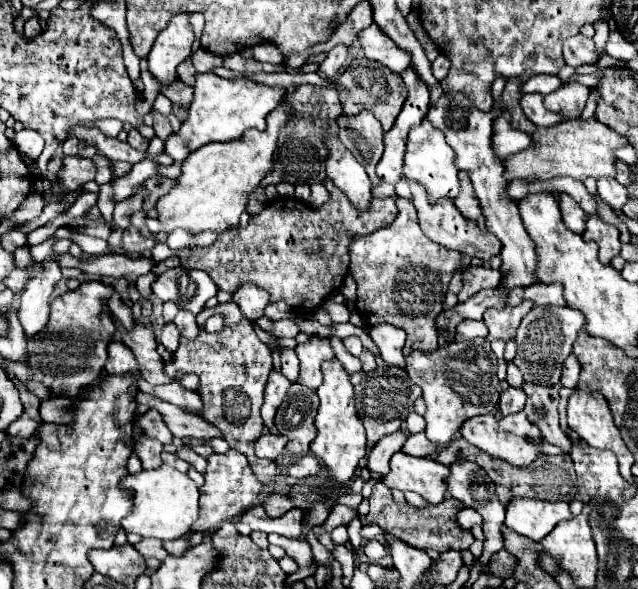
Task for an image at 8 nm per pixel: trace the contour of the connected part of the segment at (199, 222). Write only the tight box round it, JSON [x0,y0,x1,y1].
[156,100,292,242]

